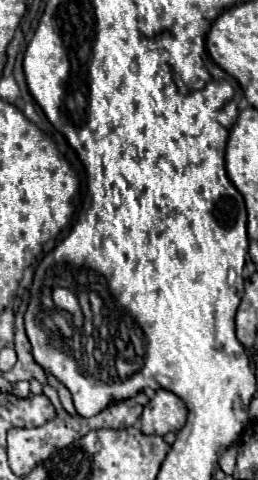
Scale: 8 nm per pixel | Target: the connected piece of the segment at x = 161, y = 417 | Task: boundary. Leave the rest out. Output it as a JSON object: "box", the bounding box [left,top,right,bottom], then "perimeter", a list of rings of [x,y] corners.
{"box":[142,388,188,436],"perimeter":[[[160,388],[142,412],[142,432],[158,436],[178,432],[186,424],[186,416],[188,410],[184,402],[176,394]]]}

